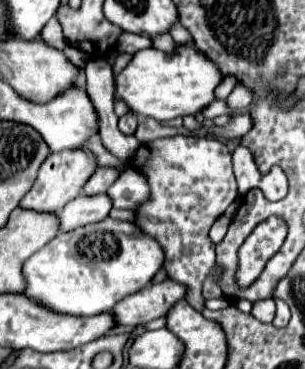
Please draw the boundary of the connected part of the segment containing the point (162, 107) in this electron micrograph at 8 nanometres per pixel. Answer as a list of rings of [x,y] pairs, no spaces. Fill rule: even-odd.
[[[177,44],[173,52],[163,52],[155,46],[139,50],[123,72],[117,74],[117,96],[141,116],[151,116],[159,122],[173,120],[177,116],[197,116],[211,102],[217,100],[215,88],[221,84],[223,74],[215,68],[215,62],[193,44]]]

